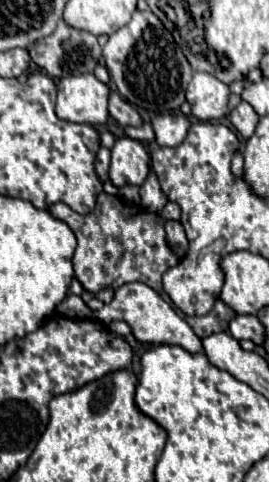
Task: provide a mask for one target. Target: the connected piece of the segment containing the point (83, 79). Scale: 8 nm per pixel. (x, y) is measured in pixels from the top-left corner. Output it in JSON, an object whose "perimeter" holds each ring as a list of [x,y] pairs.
{"perimeter":[[[76,74],[64,76],[58,80],[58,98],[56,98],[56,116],[66,122],[80,122],[98,126],[108,120],[108,92],[110,88],[102,84],[94,74]]]}

